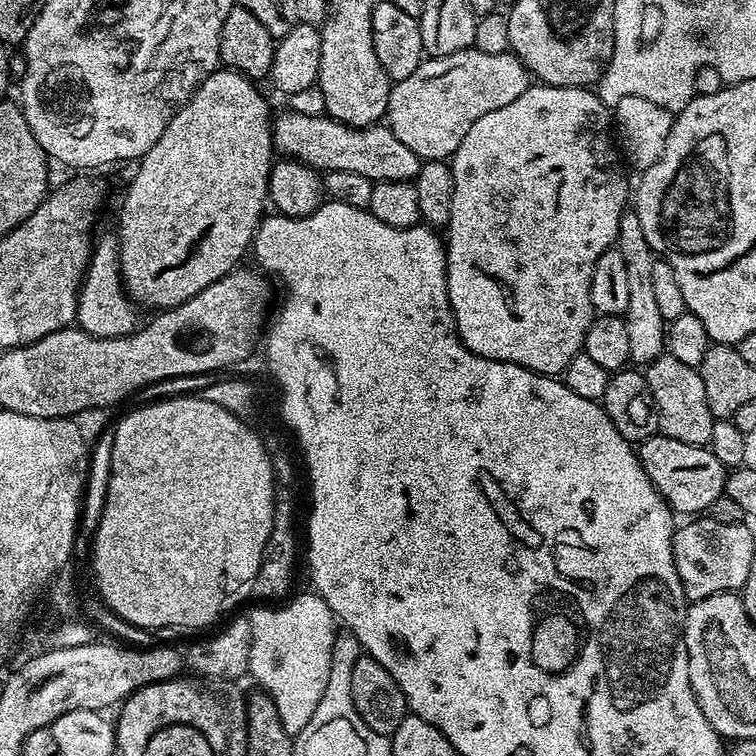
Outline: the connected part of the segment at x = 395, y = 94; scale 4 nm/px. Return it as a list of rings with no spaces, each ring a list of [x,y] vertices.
[[[475,46],[466,50],[458,50],[458,54],[434,56],[420,61],[418,70],[410,74],[410,78],[395,81],[388,103],[387,127],[403,142],[421,162],[425,160],[447,161],[458,150],[462,138],[466,138],[466,130],[482,118],[482,114],[490,114],[490,110],[499,110],[502,106],[514,102],[522,90],[520,76],[516,72],[525,71],[524,63],[511,50],[502,54],[482,54]]]

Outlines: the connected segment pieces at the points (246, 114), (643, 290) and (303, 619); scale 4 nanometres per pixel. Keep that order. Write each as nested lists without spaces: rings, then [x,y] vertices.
[[[217,70],[209,74],[196,91],[189,96],[188,101],[181,104],[180,109],[170,118],[166,130],[162,130],[162,138],[150,146],[148,153],[140,157],[135,165],[136,173],[128,184],[128,193],[124,196],[124,205],[120,208],[120,236],[118,247],[120,250],[120,278],[124,282],[124,291],[129,300],[137,305],[152,308],[151,310],[167,310],[177,308],[182,302],[194,298],[206,286],[218,282],[223,276],[231,272],[241,263],[245,255],[249,255],[252,241],[256,239],[256,230],[265,215],[268,200],[268,179],[274,163],[274,145],[272,142],[273,117],[268,116],[268,104],[259,92],[257,85],[241,72],[231,70]]]
[[[626,210],[622,214],[614,248],[622,254],[622,262],[626,262],[626,283],[630,290],[630,302],[623,317],[630,337],[631,363],[646,366],[651,360],[657,360],[665,351],[666,322],[658,310],[654,295],[654,266],[658,257],[653,252],[650,242],[646,242],[646,233],[642,231],[642,222],[638,222],[636,211]]]
[[[315,592],[302,594],[287,604],[260,606],[248,614],[251,626],[249,675],[267,693],[278,710],[283,729],[295,736],[310,722],[330,676],[330,659],[338,621],[325,600]]]

